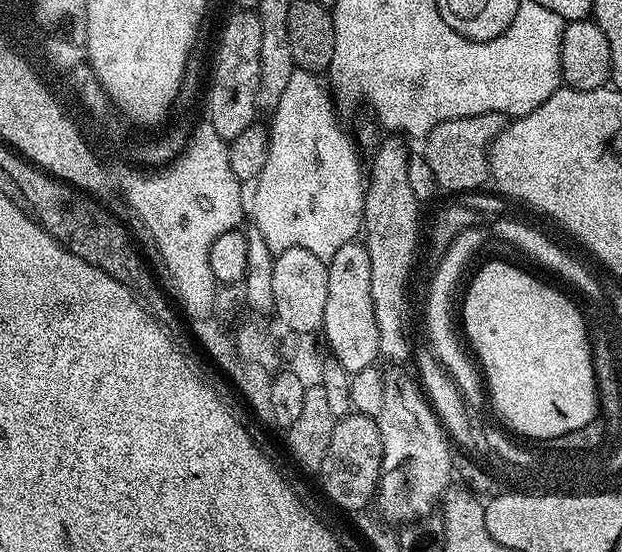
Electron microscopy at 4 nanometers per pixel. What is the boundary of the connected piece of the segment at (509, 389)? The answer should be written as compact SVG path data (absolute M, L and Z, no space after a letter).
M490 260L471 278L466 288L466 301L460 304L460 324L466 327L477 363L480 368L482 363L486 371L486 384L490 387L490 400L495 410L519 437L556 439L595 419L600 397L595 385L586 321L584 313L564 293L549 288L544 281L514 264Z

